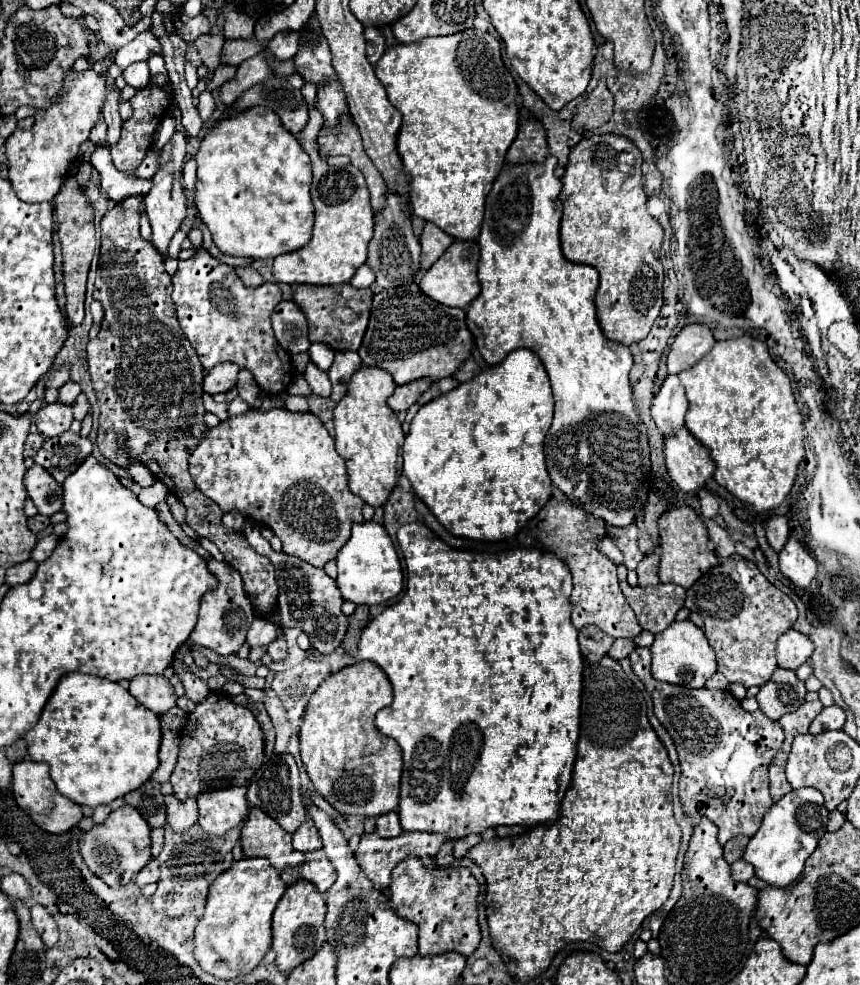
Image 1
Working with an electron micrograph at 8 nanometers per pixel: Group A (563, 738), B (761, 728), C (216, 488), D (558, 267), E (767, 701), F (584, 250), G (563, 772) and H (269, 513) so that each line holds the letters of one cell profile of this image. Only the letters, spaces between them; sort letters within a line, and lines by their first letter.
A G
B
C H
D
E
F

